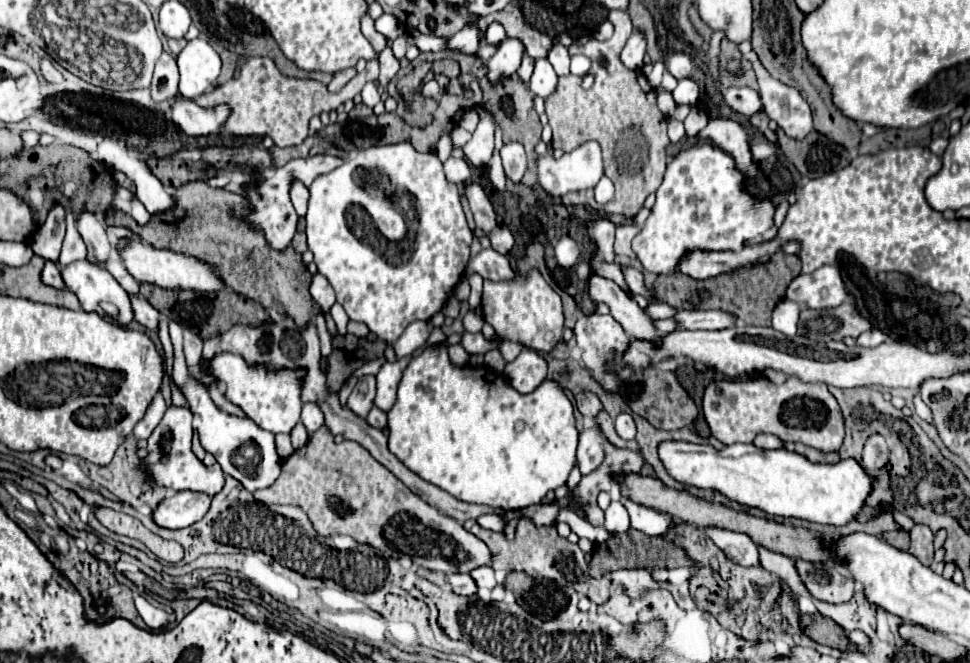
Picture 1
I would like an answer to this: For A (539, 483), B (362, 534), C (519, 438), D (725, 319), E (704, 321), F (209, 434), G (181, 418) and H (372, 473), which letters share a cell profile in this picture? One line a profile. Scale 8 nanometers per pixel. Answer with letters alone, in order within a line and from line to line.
A C
B H
D E
F
G

